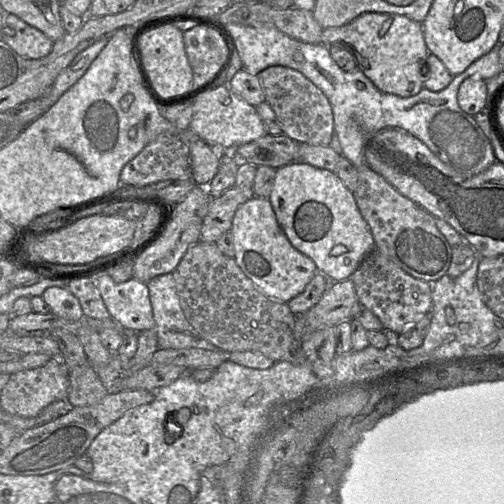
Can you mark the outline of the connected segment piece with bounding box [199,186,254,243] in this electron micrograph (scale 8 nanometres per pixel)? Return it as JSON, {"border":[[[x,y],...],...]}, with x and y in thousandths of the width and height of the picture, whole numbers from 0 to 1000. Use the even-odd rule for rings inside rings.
{"border":[[[466,369],[435,391],[421,391],[403,435],[395,480],[429,482],[444,462],[456,458],[472,411],[502,391],[500,377],[478,377]]]}

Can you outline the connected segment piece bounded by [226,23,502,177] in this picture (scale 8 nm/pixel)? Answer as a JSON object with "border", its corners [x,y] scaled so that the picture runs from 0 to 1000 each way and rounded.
{"border":[[[454,46],[448,54],[464,75],[470,105],[480,123],[480,137],[488,143],[512,149],[530,133],[546,129],[565,131],[593,141],[643,185],[655,202],[663,238],[663,262],[653,290],[665,302],[688,313],[704,333],[716,327],[728,327],[722,310],[726,266],[742,266],[760,254],[792,254],[808,260],[847,288],[881,325],[923,351],[952,345],[986,319],[972,276],[968,276],[940,232],[923,224],[913,214],[907,185],[913,167],[927,155],[966,161],[996,143],[990,125],[990,97],[996,87],[986,85],[970,105],[938,123],[915,147],[901,151],[883,177],[859,183],[839,173],[839,177],[821,190],[794,192],[756,183],[710,137],[696,143],[681,141],[659,117],[651,91],[587,79],[546,54],[508,56],[466,46]]]}

